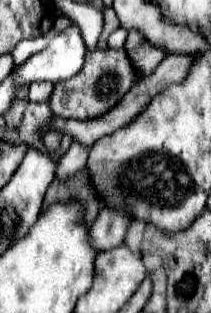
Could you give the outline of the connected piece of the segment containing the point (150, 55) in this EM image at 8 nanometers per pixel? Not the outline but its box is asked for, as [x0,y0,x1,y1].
[125,29,167,75]

